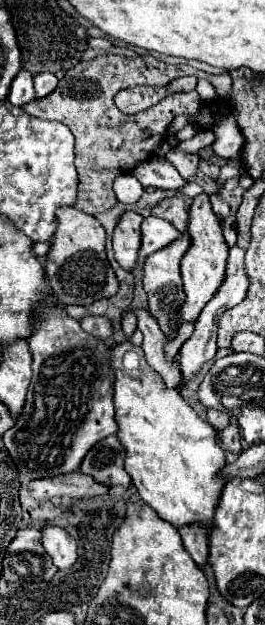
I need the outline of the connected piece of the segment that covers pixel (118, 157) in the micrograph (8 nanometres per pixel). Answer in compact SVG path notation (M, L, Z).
M97 56L89 62L77 64L73 70L65 74L65 78L59 82L57 90L49 94L49 98L39 98L23 106L23 110L31 116L43 118L43 120L55 120L65 124L71 134L75 136L77 142L77 152L75 152L75 168L77 168L77 202L75 208L89 212L89 214L99 214L107 212L117 204L117 198L111 190L113 180L121 174L129 174L139 162L151 160L155 156L155 150L159 148L159 138L161 142L167 136L167 130L173 122L175 116L197 116L201 112L203 100L197 92L175 92L165 96L157 106L135 114L127 116L119 112L115 106L113 98L119 90L139 86L139 84L151 84L151 86L167 86L179 76L197 76L205 78L213 84L215 92L219 98L229 100L231 94L231 76L227 72L213 76L199 72L187 64L163 64L155 60L153 56L135 56L135 58L125 58L125 56Z

